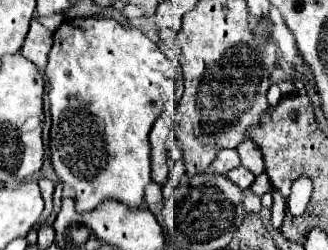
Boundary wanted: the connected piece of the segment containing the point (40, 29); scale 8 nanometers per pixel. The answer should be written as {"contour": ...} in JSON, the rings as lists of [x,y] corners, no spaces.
{"contour":[[[34,19],[30,25],[26,43],[22,47],[22,55],[30,59],[38,69],[44,69],[50,47],[52,47],[52,31],[48,31],[38,19]]]}

